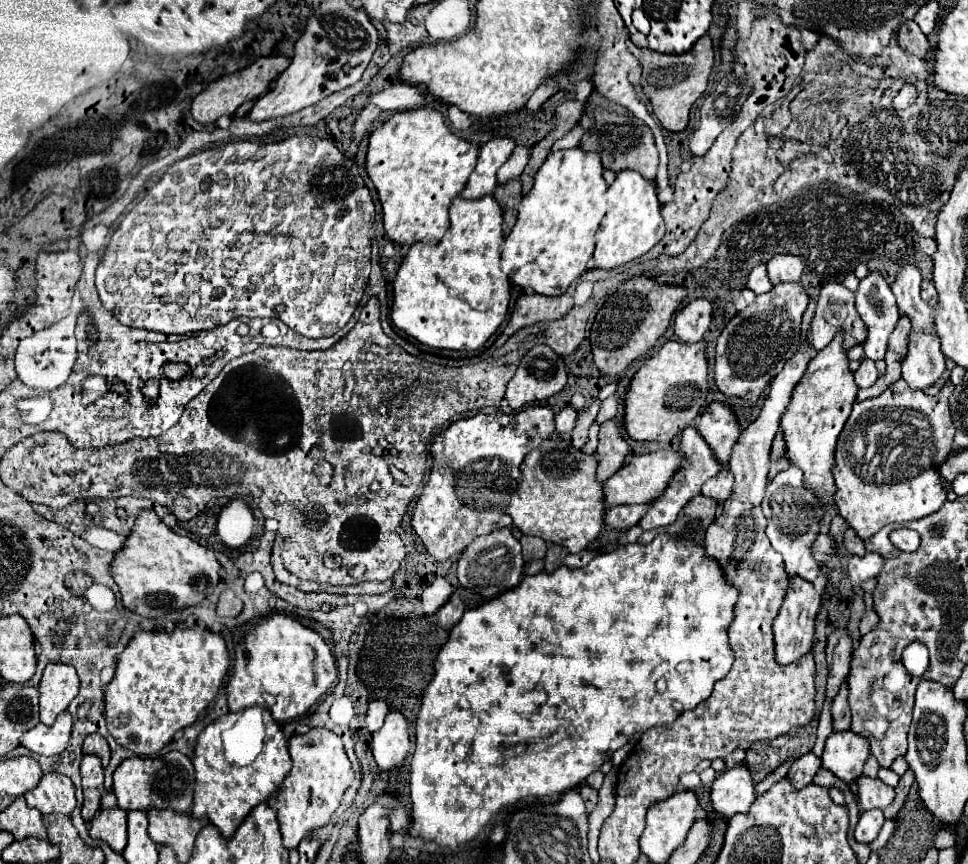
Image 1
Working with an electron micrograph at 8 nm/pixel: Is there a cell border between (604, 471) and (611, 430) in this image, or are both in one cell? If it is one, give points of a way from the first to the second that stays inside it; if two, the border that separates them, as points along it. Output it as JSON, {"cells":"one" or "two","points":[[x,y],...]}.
{"cells":"one","points":[[608,451]]}

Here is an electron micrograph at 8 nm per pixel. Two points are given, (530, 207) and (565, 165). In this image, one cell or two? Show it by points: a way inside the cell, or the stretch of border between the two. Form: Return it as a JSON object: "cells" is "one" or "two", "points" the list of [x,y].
{"cells":"one","points":[[543,194],[559,178]]}

